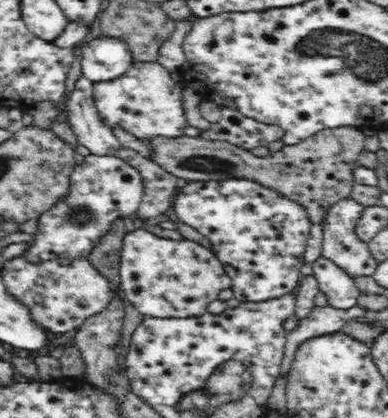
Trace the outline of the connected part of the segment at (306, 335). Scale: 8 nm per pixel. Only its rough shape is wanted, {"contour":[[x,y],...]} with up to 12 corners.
{"contour":[[315,305],[297,318],[283,346],[279,376],[288,375],[301,343],[339,332],[347,321],[372,313]]}

